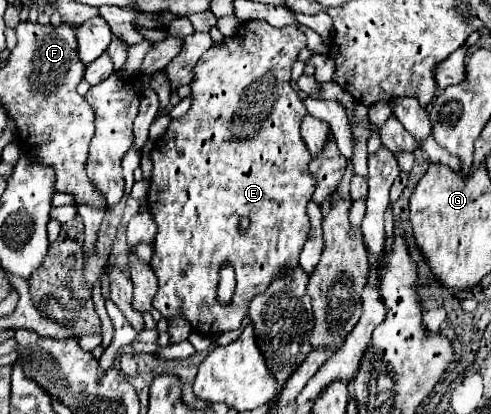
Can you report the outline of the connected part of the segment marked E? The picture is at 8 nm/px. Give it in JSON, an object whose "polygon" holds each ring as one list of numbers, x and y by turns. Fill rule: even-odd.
{"polygon":[[246,21,240,25,238,33,226,39,226,45,214,45,212,49,208,49,204,53,202,59,198,59,198,63,194,65,194,77,190,81,190,89,192,89,192,105,188,109,186,115,182,115,180,119,172,119,172,125,166,129,164,137,160,141,156,141,156,145,150,151,150,159,152,159,152,177,150,177,150,189,148,189,148,205,150,205,150,213,154,215,154,221,158,225,158,233,154,239,154,255,150,259,150,267,158,277,158,293,154,297,154,307,162,313,162,317,166,319,174,319,174,317,182,317,192,325,192,331,212,337,212,335,220,335,226,331,234,331,240,327,242,319,248,315,248,305,250,301,258,295,264,293,268,289,268,285,280,275,282,269,294,269,298,267,298,257,302,251,302,245,306,243,306,237,310,233,310,219,306,213,306,205,316,189,316,179,310,175,308,171,308,149,300,137,300,123,302,117,306,115,306,107,302,103,302,99,298,93,290,87,290,65,298,59,298,51,306,47,306,37,296,29,296,27,284,27,284,29,276,29,270,27,264,21],[242,217,250,219,250,225,246,231,238,229,238,221],[224,265,232,265,236,271,236,291,232,297,230,305,220,305,216,301,216,287,218,287,218,273,220,267]]}

